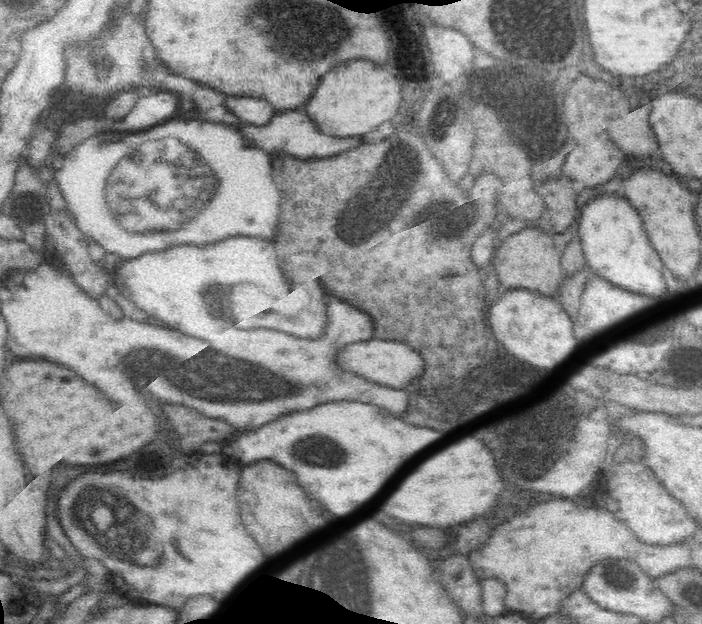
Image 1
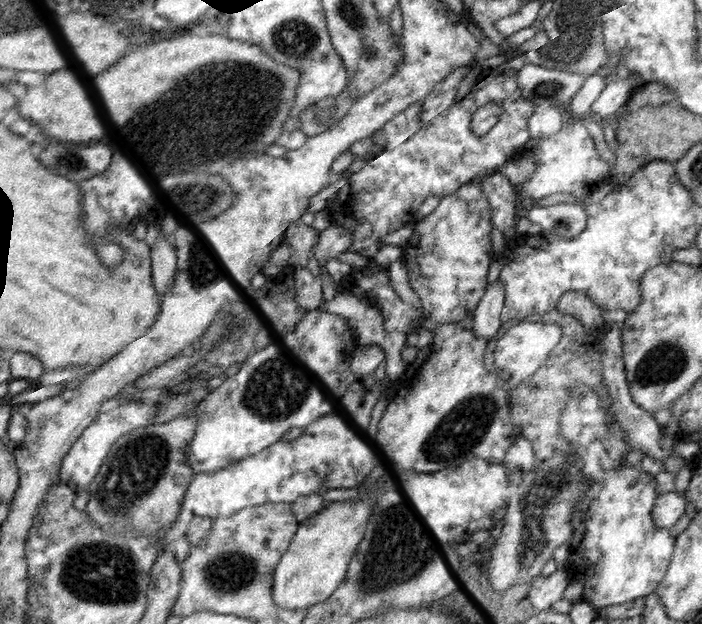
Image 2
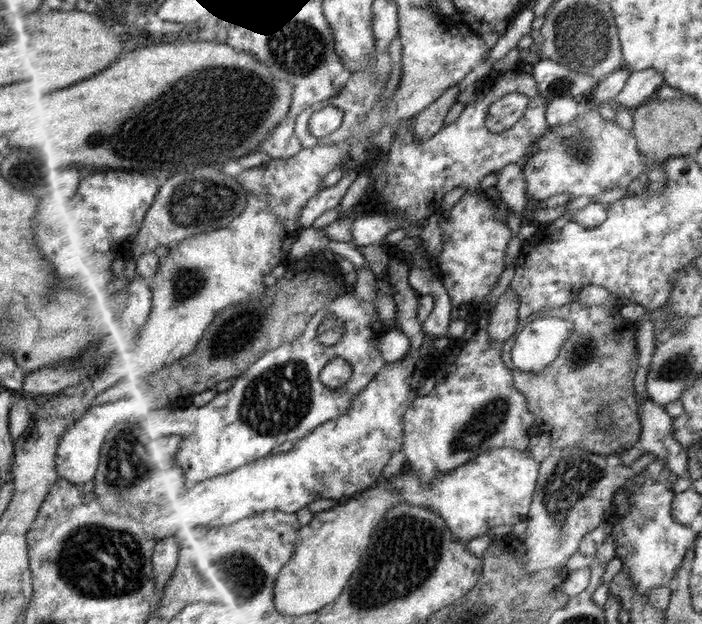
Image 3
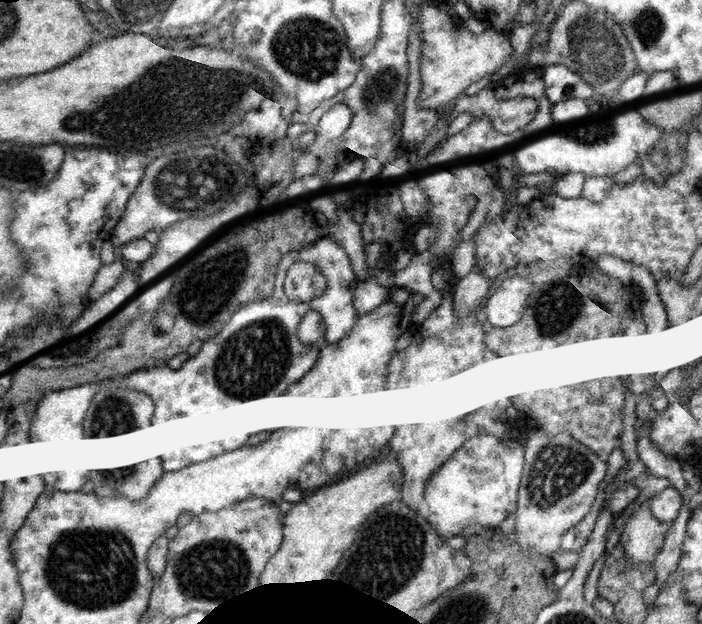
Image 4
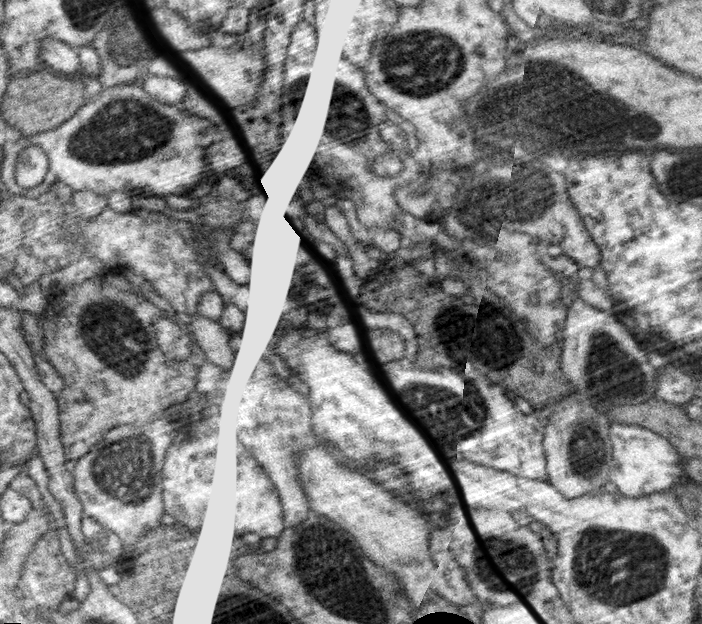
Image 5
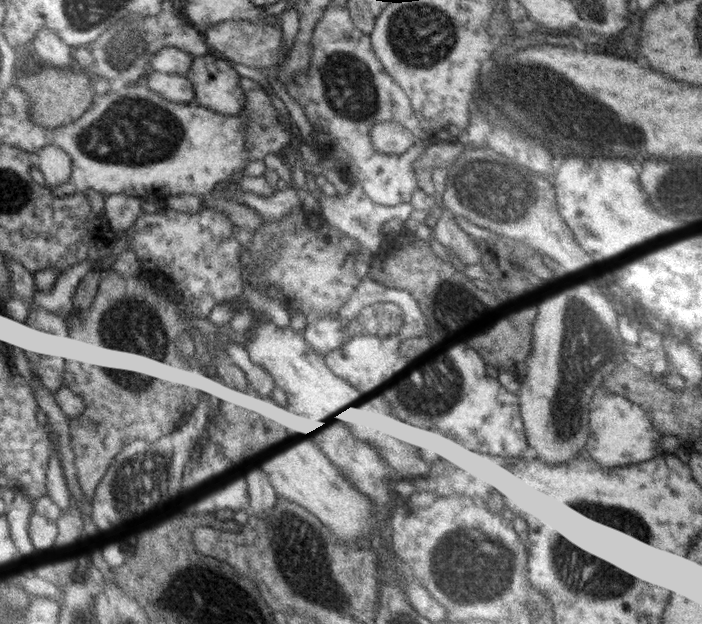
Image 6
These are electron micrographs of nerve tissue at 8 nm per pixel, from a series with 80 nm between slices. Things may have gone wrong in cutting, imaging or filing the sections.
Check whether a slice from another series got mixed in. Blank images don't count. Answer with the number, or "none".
1

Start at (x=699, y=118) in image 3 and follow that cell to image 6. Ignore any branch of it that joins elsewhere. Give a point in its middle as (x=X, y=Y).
(x=60, y=96)

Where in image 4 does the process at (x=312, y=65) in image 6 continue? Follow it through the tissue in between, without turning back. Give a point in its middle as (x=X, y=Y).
(x=369, y=144)

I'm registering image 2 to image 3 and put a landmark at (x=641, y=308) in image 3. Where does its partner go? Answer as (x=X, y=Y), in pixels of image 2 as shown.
(x=623, y=310)

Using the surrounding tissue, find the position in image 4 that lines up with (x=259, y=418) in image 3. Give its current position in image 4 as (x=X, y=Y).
(x=236, y=379)

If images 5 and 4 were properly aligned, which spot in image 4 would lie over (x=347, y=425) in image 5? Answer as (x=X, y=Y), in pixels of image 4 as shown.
(x=362, y=384)

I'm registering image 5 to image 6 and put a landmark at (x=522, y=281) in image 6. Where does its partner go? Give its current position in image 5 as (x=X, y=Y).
(x=526, y=272)

